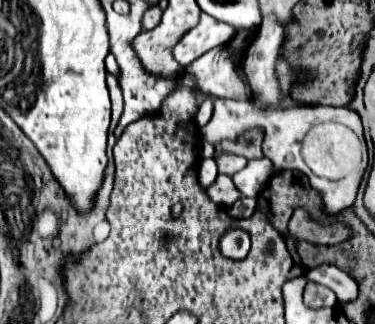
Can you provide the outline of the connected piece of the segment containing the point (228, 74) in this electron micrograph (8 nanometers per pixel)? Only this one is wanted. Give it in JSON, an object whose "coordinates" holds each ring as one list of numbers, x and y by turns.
{"coordinates":[[218,47,192,61,186,71,194,75,198,89,206,95,224,99,248,99,252,97,250,85,242,69,232,61,232,51]]}

